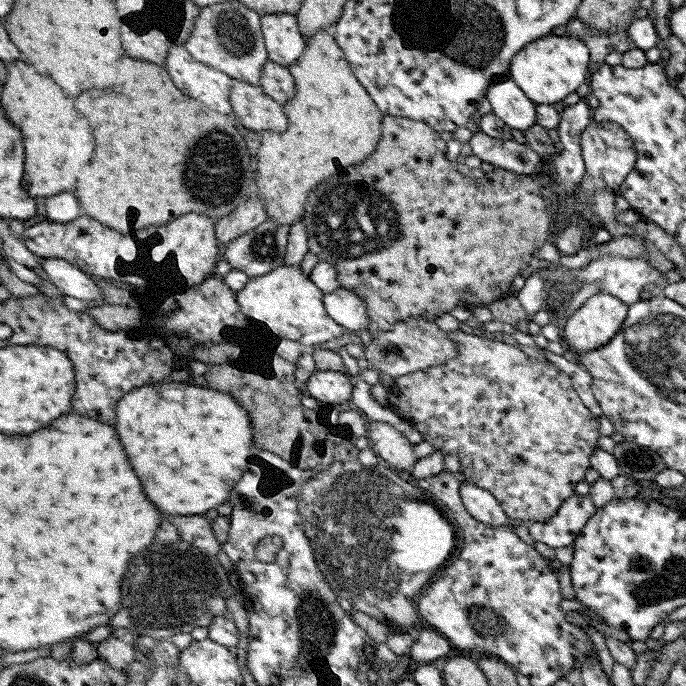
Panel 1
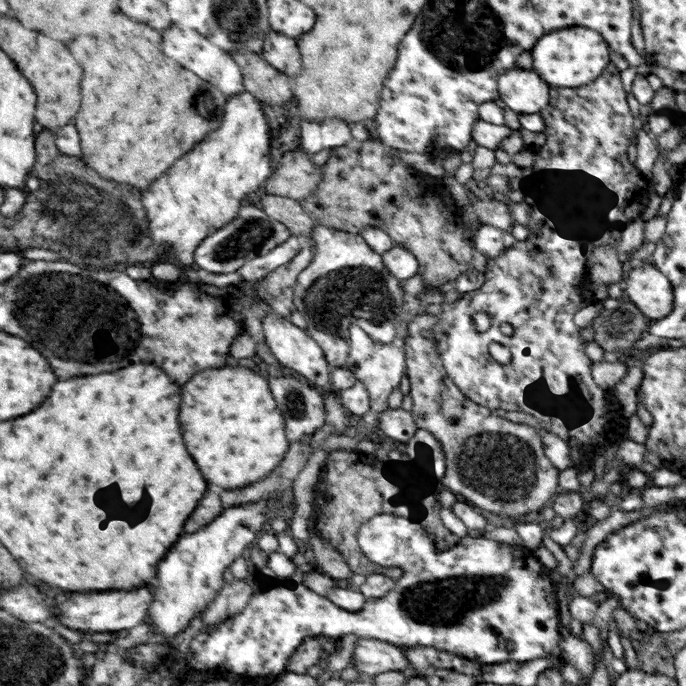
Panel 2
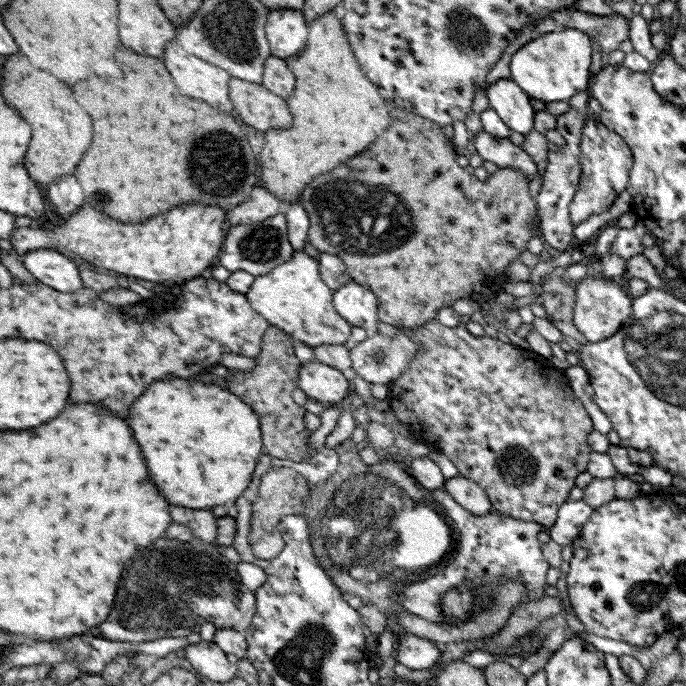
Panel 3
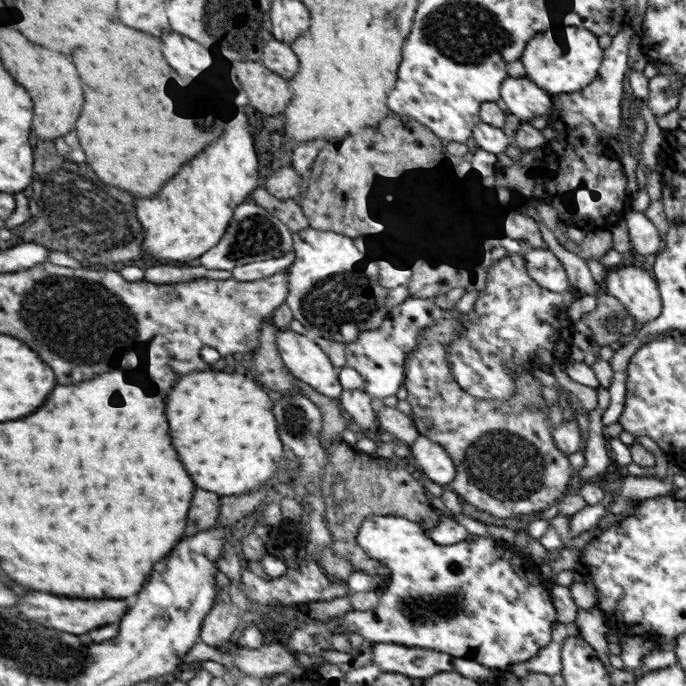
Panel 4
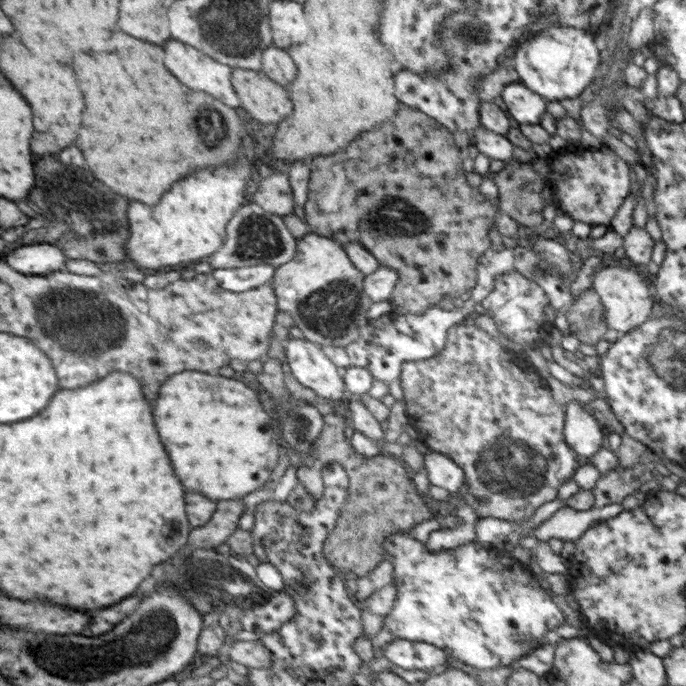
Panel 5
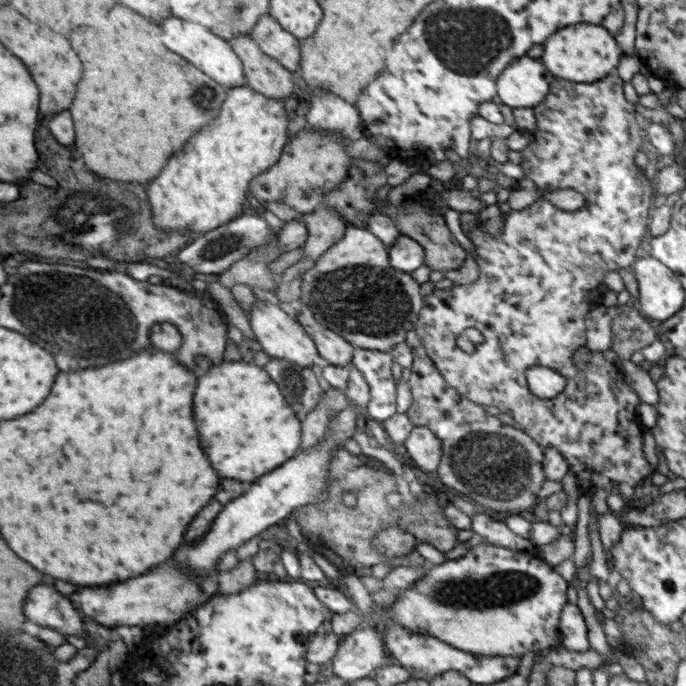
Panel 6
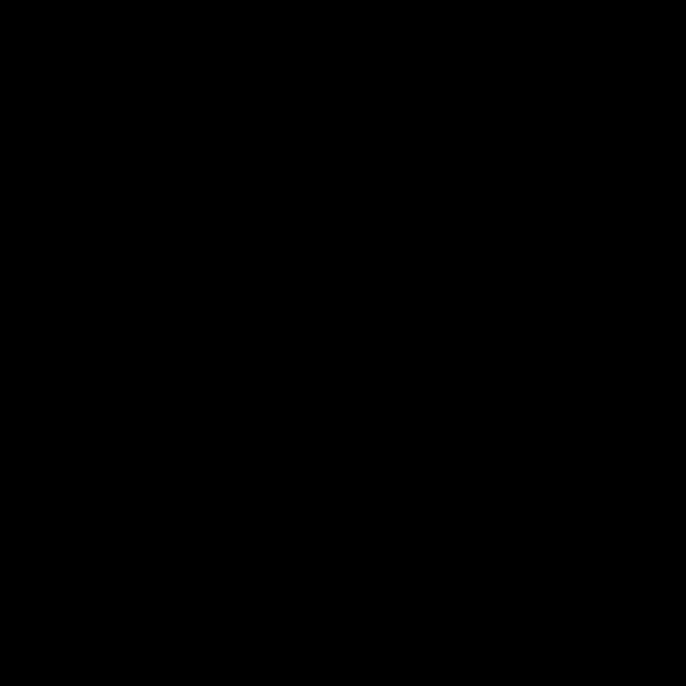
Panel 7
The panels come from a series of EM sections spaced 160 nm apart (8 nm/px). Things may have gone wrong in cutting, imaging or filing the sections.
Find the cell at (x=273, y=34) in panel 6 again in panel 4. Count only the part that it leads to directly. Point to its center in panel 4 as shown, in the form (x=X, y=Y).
(x=277, y=56)

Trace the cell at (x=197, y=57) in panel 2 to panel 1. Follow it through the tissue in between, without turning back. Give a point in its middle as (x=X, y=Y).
(x=209, y=85)

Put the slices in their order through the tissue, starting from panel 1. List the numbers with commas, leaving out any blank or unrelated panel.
1, 3, 5, 4, 2, 6

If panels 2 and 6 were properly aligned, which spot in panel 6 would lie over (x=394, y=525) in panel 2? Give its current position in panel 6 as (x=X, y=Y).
(x=394, y=525)

